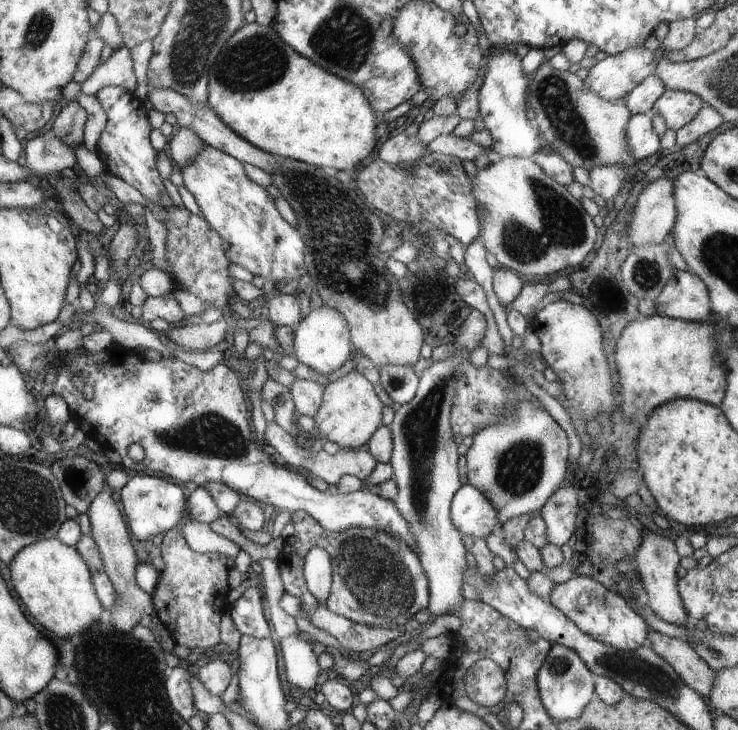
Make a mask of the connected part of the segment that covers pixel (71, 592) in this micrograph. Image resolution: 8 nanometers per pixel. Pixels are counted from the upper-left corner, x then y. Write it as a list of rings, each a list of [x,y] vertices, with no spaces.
[[[58,538],[43,539],[35,544],[20,550],[9,566],[12,575],[12,589],[20,596],[20,601],[32,616],[45,630],[56,636],[78,636],[86,633],[102,614],[102,602],[95,591],[94,578],[87,566],[86,560],[76,551],[75,547],[67,546]]]

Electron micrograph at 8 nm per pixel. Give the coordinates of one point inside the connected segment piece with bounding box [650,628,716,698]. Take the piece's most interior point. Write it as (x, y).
(693, 670)

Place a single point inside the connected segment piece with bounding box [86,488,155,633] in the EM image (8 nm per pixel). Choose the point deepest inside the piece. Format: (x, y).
(109, 531)

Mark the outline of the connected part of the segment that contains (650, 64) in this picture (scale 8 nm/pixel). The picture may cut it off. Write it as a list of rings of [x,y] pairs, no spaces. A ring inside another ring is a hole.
[[[635,47],[598,61],[585,82],[602,99],[624,99],[644,78],[655,72],[656,62],[654,51]]]

